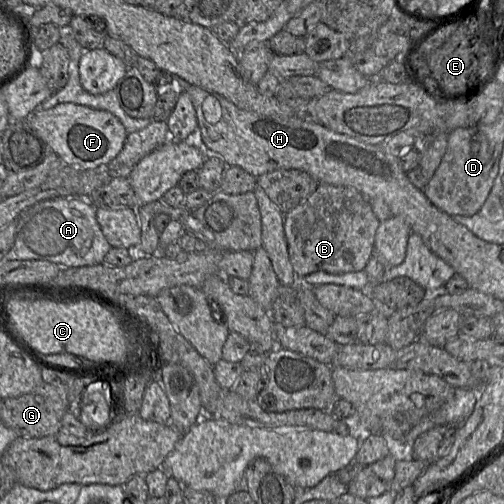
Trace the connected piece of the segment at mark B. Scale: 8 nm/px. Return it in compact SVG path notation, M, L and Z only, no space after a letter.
M319 184L305 201L284 215L284 232L296 276L317 271L340 274L364 270L373 254L379 223L370 201L358 190Z

